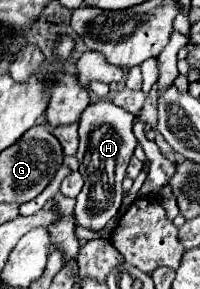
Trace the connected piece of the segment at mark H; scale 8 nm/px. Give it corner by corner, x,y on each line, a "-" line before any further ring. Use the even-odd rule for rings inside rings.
111,100
93,102
83,110
79,118
79,150
75,156
79,160
79,172
85,180
85,186
79,192
75,204
77,226
97,232
103,230
113,216
117,216
123,198
121,182
125,178
125,168
137,146
133,124
133,114
115,106

